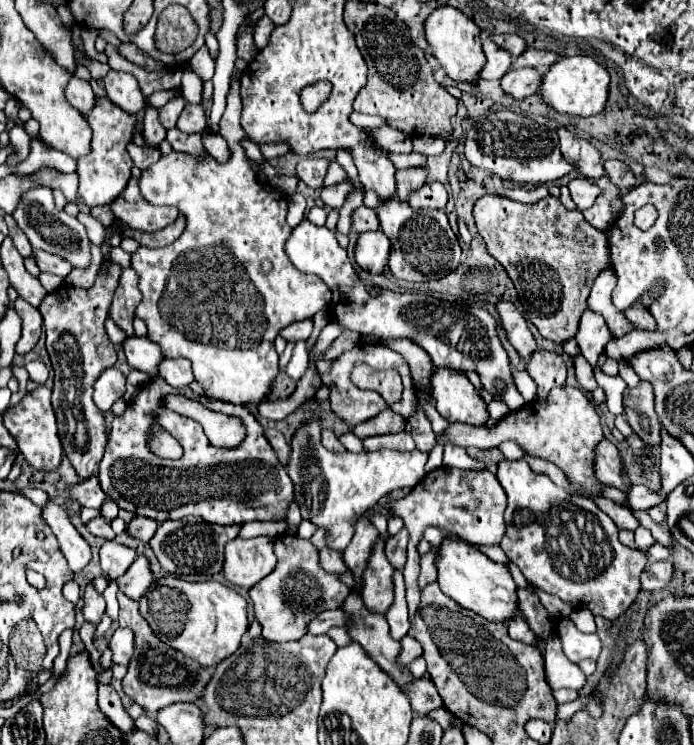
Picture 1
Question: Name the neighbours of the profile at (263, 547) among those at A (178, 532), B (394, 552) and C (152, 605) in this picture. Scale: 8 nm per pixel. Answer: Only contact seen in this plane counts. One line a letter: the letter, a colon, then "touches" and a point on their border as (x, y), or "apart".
A: touches (223, 554)
B: apart
C: touches (229, 584)

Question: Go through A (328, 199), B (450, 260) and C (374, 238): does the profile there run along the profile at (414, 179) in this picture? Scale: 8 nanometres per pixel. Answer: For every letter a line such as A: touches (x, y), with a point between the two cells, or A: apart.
A: apart
B: touches (400, 200)
C: apart

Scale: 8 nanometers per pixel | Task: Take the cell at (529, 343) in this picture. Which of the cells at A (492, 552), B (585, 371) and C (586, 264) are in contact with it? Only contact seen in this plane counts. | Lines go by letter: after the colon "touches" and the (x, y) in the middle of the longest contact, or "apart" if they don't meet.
A: apart
B: apart
C: touches (524, 315)

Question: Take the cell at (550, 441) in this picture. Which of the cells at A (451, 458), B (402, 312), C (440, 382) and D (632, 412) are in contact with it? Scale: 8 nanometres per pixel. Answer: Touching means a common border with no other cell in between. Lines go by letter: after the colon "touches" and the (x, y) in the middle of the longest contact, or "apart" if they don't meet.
A: touches (455, 445)
B: touches (519, 409)
C: touches (467, 423)
D: apart

